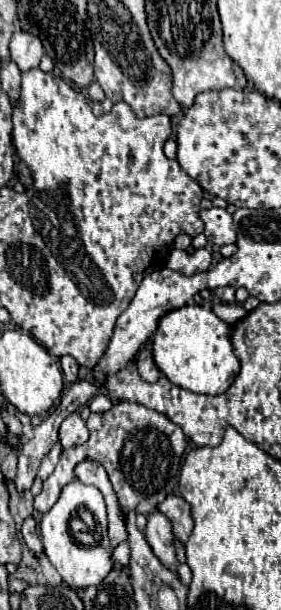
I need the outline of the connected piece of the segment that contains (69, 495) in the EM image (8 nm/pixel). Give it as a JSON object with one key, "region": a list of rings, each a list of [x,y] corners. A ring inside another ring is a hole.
{"region":[[[78,480],[70,482],[68,486],[64,486],[64,490],[60,492],[60,498],[56,500],[56,504],[52,506],[50,512],[44,514],[42,522],[40,522],[40,532],[42,532],[42,542],[44,542],[44,554],[48,556],[48,560],[52,562],[52,566],[58,570],[58,574],[62,576],[62,580],[72,586],[72,588],[88,588],[88,586],[96,586],[100,584],[108,572],[112,570],[112,546],[108,540],[108,516],[106,516],[106,504],[104,504],[104,496],[100,494],[100,490],[96,486],[86,486]],[[78,508],[88,508],[96,520],[96,532],[92,532],[92,538],[84,544],[78,542],[68,526],[72,512]]]}

